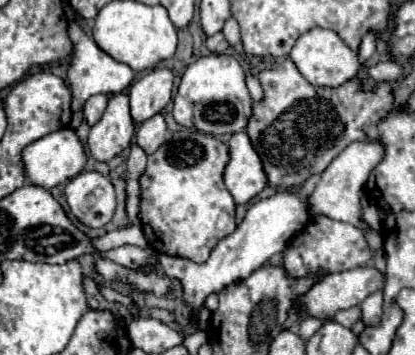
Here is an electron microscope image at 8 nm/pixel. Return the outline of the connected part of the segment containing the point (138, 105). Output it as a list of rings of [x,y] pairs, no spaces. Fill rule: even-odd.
[[[153,68],[129,88],[131,116],[135,122],[145,122],[161,112],[171,102],[173,72],[169,68]]]

